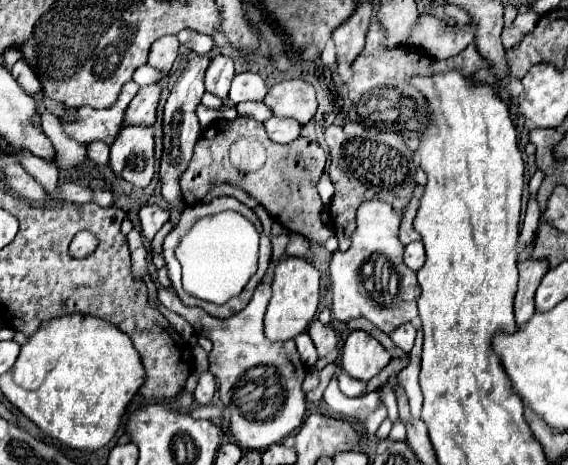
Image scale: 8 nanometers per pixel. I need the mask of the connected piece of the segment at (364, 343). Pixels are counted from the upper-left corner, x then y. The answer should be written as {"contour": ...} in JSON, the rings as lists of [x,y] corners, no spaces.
{"contour":[[[351,331],[343,343],[341,367],[359,381],[369,381],[391,361],[389,351],[367,331]]]}

